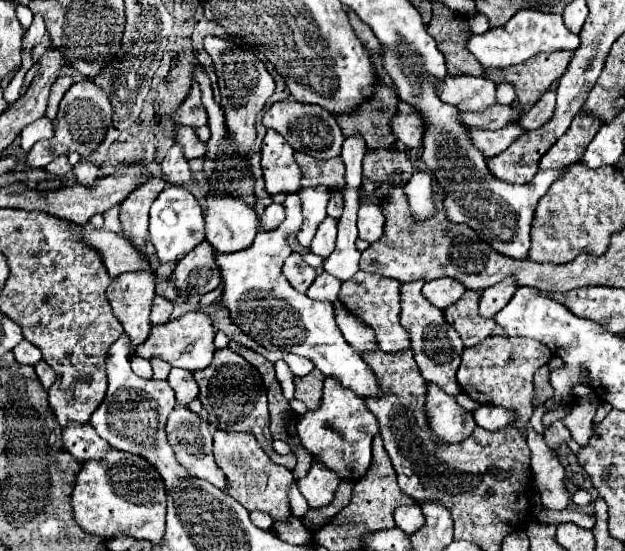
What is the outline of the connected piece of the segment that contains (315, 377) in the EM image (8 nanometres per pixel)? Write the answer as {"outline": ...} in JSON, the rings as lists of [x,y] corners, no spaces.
{"outline":[[[314,369],[310,375],[302,377],[302,379],[294,379],[296,385],[296,399],[304,401],[308,405],[308,409],[318,409],[320,401],[322,401],[322,383],[324,383],[324,375]]]}

